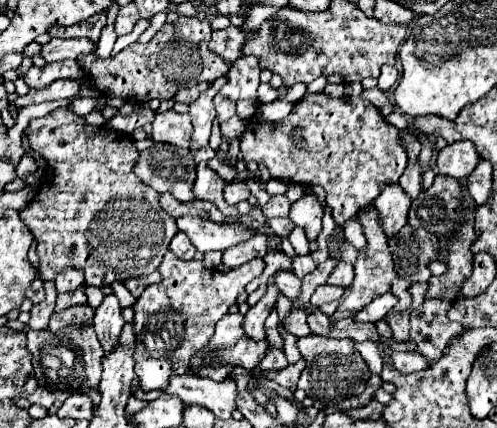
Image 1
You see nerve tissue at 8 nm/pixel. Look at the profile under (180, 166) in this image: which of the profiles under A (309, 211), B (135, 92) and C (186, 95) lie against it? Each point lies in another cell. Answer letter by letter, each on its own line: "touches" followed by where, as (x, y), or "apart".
A: apart
B: apart
C: apart

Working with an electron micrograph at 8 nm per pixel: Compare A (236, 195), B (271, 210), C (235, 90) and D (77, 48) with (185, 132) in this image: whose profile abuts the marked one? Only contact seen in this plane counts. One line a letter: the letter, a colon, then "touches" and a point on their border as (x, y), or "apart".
A: apart
B: apart
C: apart
D: apart

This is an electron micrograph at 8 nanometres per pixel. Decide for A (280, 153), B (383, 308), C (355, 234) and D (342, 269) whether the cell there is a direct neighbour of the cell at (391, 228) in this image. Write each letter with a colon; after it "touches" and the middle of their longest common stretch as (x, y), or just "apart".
A: touches (382, 187)
B: apart
C: apart
D: apart

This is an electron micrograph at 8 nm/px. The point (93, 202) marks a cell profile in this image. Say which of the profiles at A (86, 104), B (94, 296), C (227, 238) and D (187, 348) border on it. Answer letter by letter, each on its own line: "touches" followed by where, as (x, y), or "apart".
A: touches (75, 112)
B: touches (98, 286)
C: touches (176, 224)
D: touches (162, 259)

